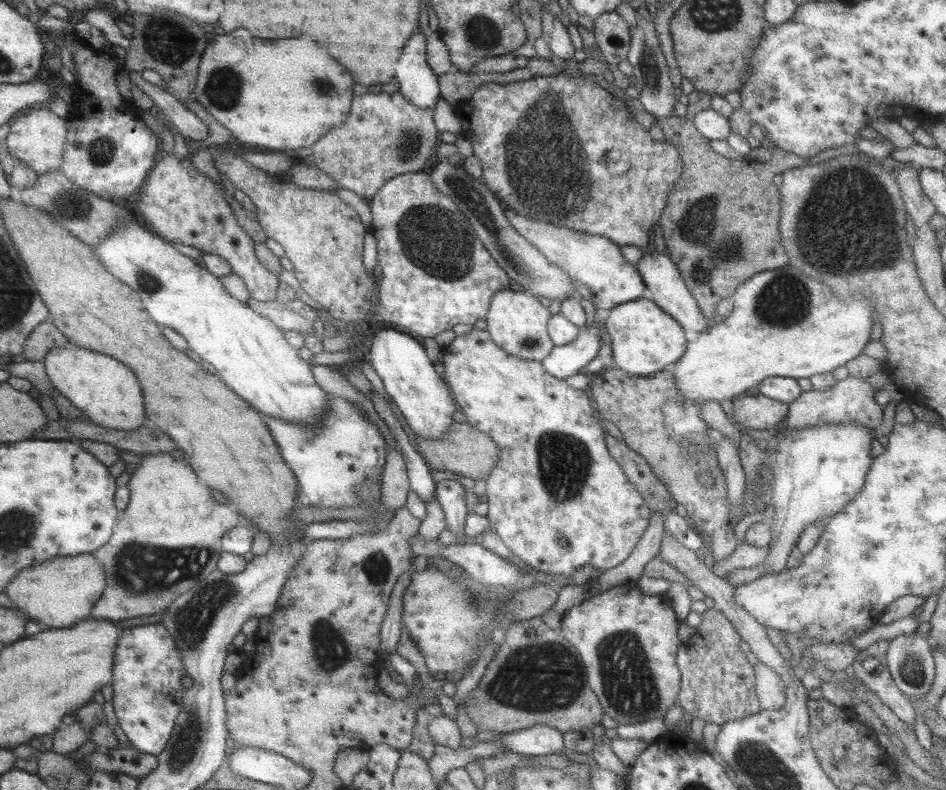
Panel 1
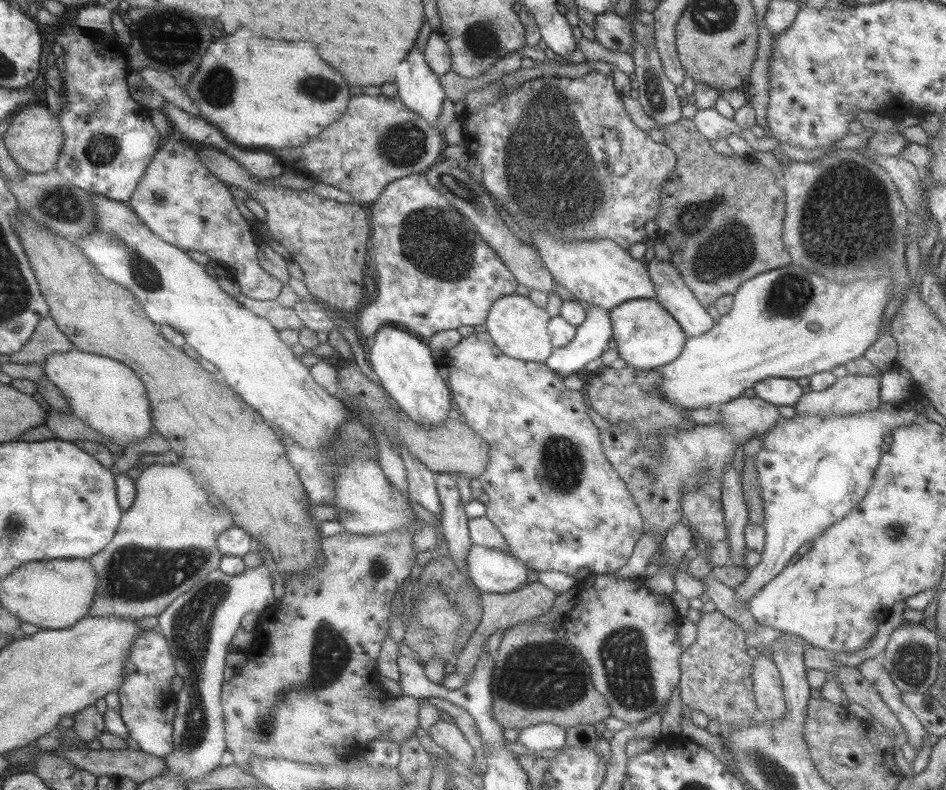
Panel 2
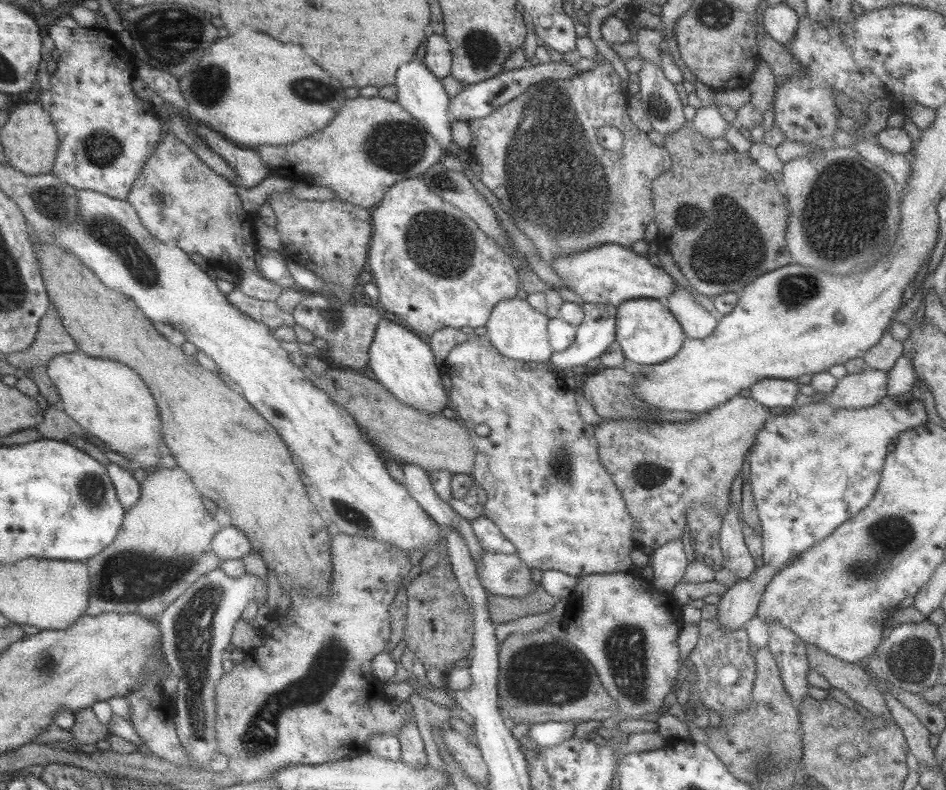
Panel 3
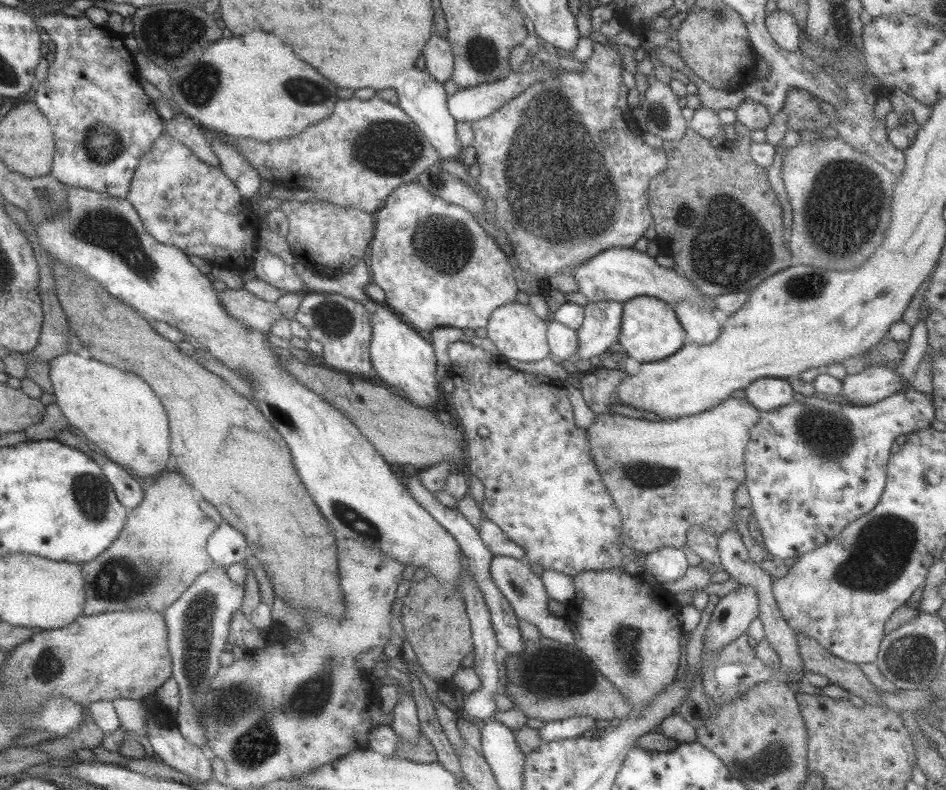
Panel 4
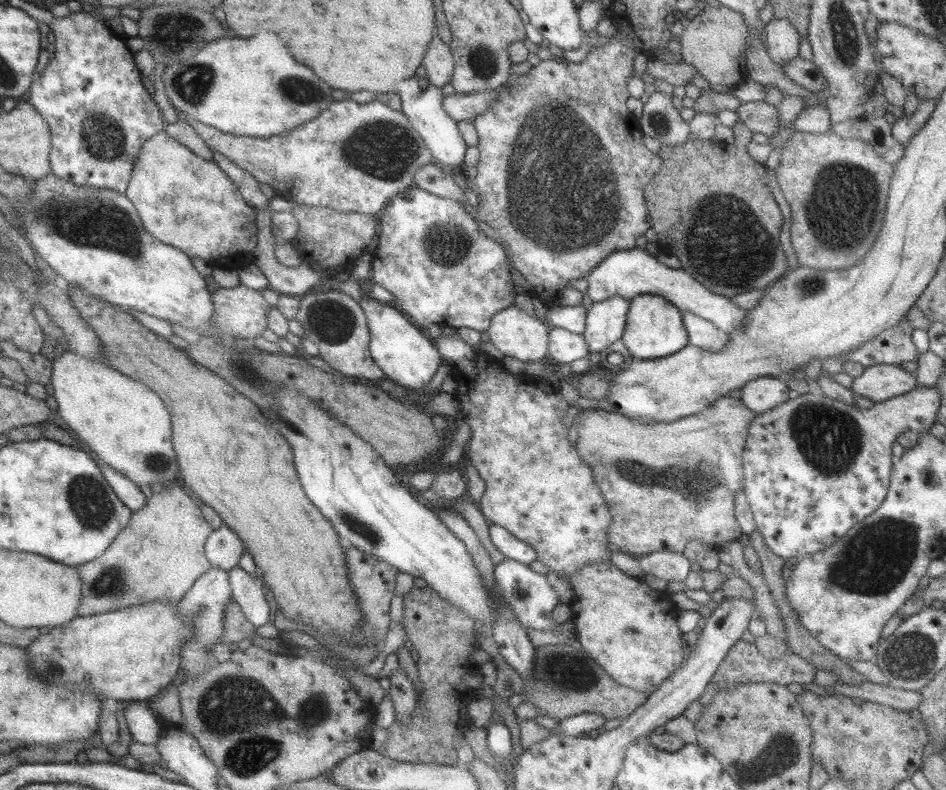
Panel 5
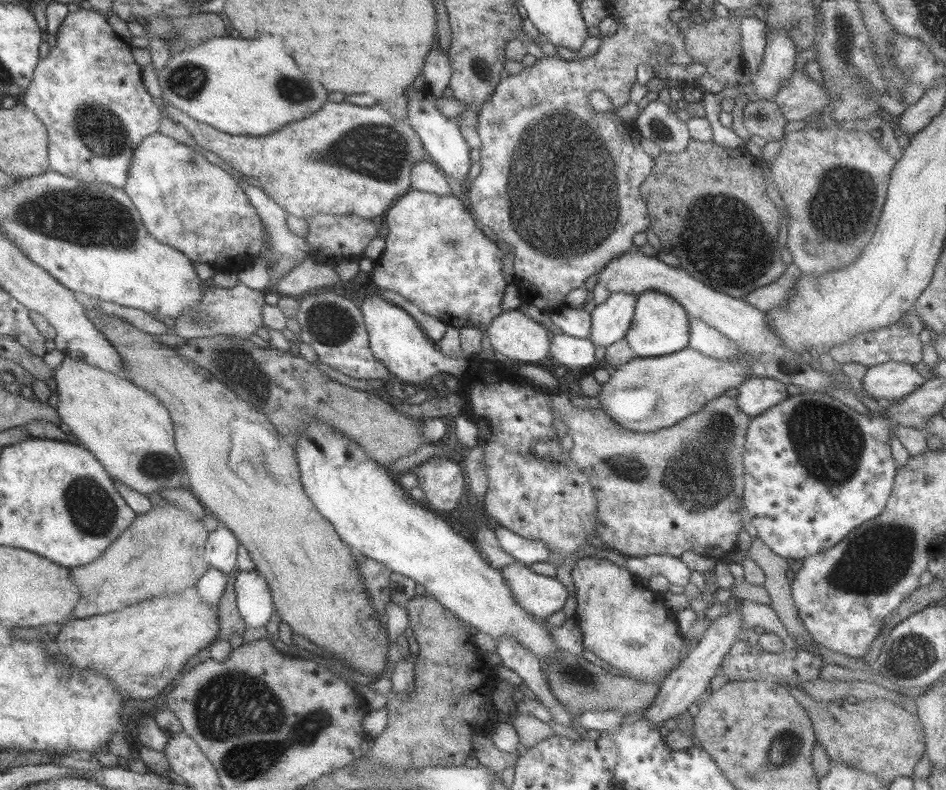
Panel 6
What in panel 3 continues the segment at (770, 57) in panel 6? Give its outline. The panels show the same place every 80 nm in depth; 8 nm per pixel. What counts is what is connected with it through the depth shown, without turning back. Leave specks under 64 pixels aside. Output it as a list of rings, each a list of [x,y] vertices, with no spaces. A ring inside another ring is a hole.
[[[785,3],[766,5],[765,7],[763,28],[771,39],[783,44],[783,46],[786,46],[793,38],[797,21],[797,13]]]

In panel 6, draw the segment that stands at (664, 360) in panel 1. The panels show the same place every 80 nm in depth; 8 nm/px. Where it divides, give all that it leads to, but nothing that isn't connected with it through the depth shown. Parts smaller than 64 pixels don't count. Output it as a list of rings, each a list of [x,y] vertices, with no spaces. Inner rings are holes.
[[[646,290],[637,295],[633,319],[626,330],[624,339],[628,342],[634,356],[661,356],[683,350],[688,346],[690,316],[683,311],[683,307],[663,293]]]

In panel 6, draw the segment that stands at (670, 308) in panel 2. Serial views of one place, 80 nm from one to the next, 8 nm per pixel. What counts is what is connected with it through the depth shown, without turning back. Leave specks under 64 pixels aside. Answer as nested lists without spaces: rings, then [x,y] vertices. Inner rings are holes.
[[[689,317],[688,321],[690,349],[714,359],[734,359],[742,355],[742,350],[734,340],[695,317]]]

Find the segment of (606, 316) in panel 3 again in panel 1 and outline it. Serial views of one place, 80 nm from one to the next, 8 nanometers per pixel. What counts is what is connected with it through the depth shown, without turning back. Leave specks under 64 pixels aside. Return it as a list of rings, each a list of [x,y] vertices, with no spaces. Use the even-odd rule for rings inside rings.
[[[595,320],[589,327],[580,328],[577,338],[569,345],[553,346],[549,354],[540,360],[547,374],[558,380],[565,380],[584,371],[589,360],[595,357],[599,348],[599,337]]]

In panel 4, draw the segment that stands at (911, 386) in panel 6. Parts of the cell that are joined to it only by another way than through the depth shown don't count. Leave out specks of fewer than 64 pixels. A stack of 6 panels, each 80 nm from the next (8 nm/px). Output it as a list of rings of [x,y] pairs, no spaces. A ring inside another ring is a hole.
[[[869,365],[858,374],[848,374],[841,382],[840,401],[857,406],[873,404],[908,385],[894,369],[880,365]]]

